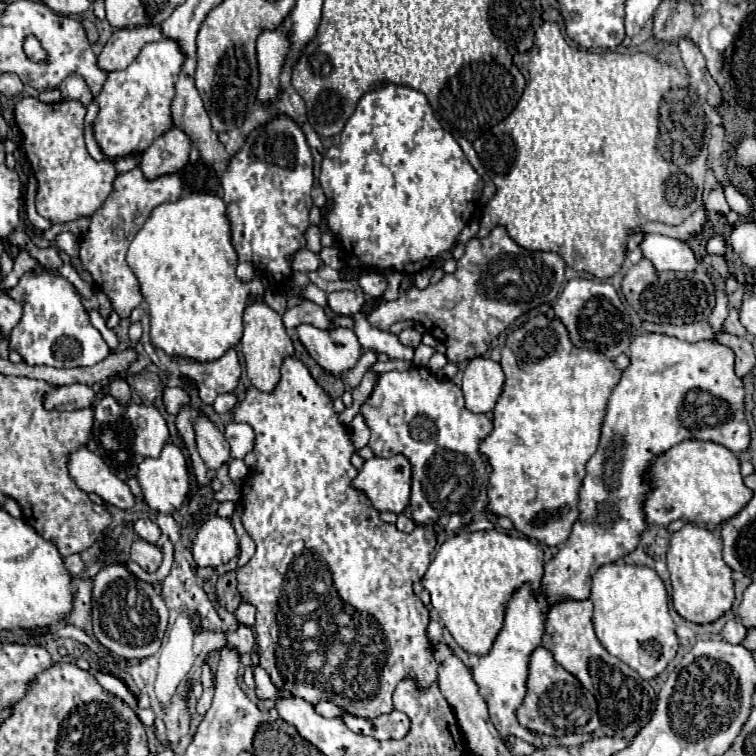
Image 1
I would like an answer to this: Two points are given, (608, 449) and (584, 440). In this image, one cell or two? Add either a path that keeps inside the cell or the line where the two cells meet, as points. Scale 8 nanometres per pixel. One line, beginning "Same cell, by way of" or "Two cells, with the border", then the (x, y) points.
Two cells, with the border (576, 522), (579, 517), (579, 492), (584, 477), (587, 475), (586, 465), (598, 448), (608, 399), (614, 387), (620, 382), (623, 372)

